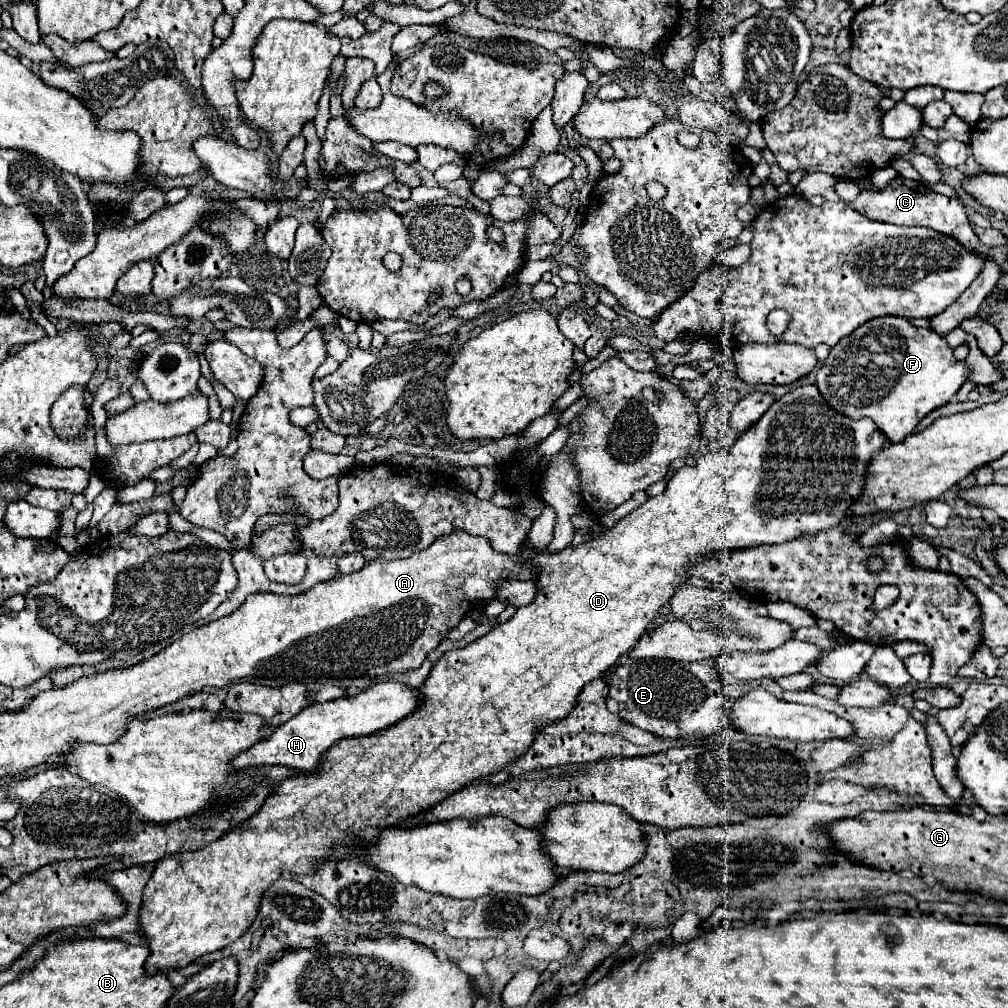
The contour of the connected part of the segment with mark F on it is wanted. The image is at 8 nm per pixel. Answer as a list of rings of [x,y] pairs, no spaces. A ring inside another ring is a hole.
[[[875,317],[875,321],[867,321],[831,349],[829,357],[817,371],[817,387],[825,401],[839,413],[851,419],[871,417],[889,441],[903,441],[929,411],[949,403],[969,377],[967,361],[957,361],[954,348],[945,340],[935,331],[915,327],[905,317]]]

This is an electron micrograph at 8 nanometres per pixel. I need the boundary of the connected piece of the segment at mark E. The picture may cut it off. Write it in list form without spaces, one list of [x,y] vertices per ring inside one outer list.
[[[645,659],[645,661],[635,661],[631,665],[619,665],[615,667],[615,671],[607,673],[605,679],[609,681],[609,697],[613,697],[619,703],[619,717],[659,737],[667,737],[667,739],[701,737],[701,735],[719,733],[723,727],[727,727],[727,711],[731,703],[723,693],[723,683],[715,671],[713,659],[705,659],[699,663]]]

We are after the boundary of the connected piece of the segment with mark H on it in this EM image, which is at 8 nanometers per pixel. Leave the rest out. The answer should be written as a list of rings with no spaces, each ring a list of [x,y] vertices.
[[[397,681],[377,683],[355,697],[343,697],[335,701],[309,705],[301,709],[297,717],[291,717],[289,721],[285,721],[285,725],[275,727],[271,735],[267,735],[265,739],[257,741],[253,747],[249,747],[247,751],[231,759],[231,767],[239,771],[247,767],[261,767],[261,765],[285,765],[297,771],[315,771],[323,763],[323,755],[339,739],[377,733],[397,723],[399,719],[411,715],[417,709],[417,705],[419,705],[419,695],[407,685]]]

